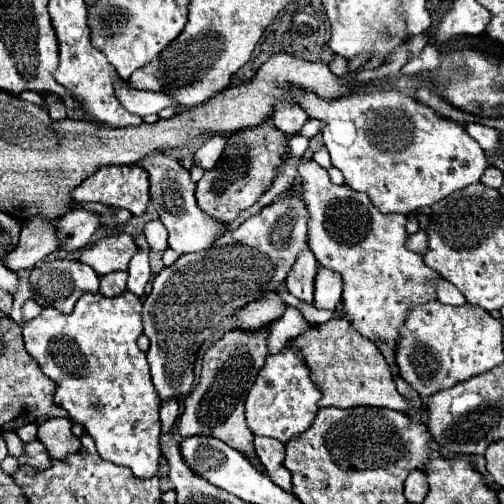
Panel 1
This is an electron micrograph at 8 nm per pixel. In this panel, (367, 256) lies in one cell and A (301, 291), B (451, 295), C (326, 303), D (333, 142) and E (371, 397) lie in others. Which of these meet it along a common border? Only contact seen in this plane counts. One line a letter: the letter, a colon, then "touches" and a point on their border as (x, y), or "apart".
A: touches (313, 255)
B: touches (436, 289)
C: touches (338, 274)
D: touches (373, 203)
E: touches (358, 332)

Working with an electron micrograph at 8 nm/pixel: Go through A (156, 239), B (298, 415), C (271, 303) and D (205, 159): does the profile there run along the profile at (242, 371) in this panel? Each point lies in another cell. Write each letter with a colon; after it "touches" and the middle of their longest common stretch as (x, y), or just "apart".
A: apart
B: touches (246, 397)
C: touches (251, 330)
D: apart

